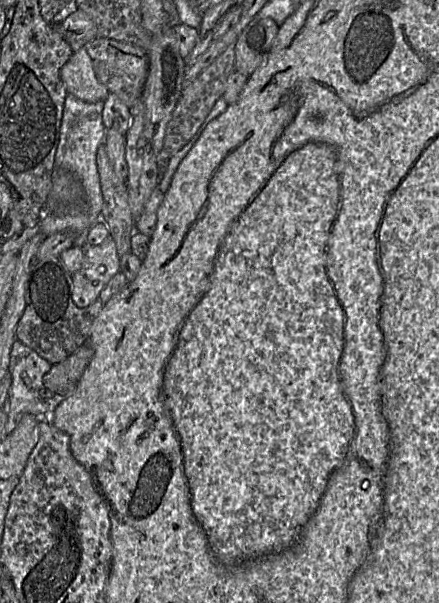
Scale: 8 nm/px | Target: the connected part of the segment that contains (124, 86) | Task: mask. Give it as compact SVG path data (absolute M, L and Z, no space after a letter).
M96 37L85 48L90 55L98 80L110 93L116 94L128 107L132 108L142 96L149 71L148 54L140 47L125 41Z

